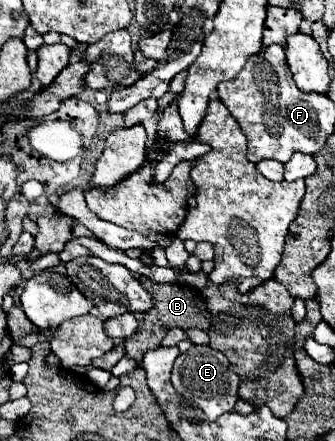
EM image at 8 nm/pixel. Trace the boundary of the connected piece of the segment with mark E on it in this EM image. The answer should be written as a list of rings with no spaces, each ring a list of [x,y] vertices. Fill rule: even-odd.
[[[207,344],[205,346],[193,346],[189,352],[181,354],[175,360],[173,386],[181,392],[181,396],[185,396],[193,404],[197,404],[205,412],[209,422],[215,422],[225,412],[233,412],[233,406],[239,400],[239,396],[237,396],[239,376],[231,372],[225,356],[221,352],[209,348]]]

